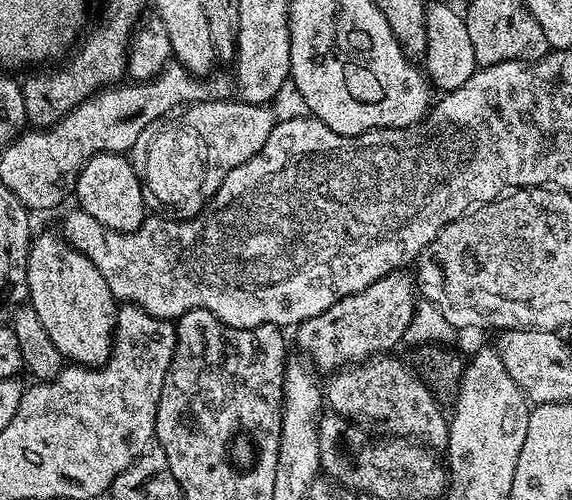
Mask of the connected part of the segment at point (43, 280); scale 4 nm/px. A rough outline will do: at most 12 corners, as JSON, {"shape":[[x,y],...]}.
{"shape":[[61,236],[30,243],[28,302],[63,359],[97,368],[119,307]]}

